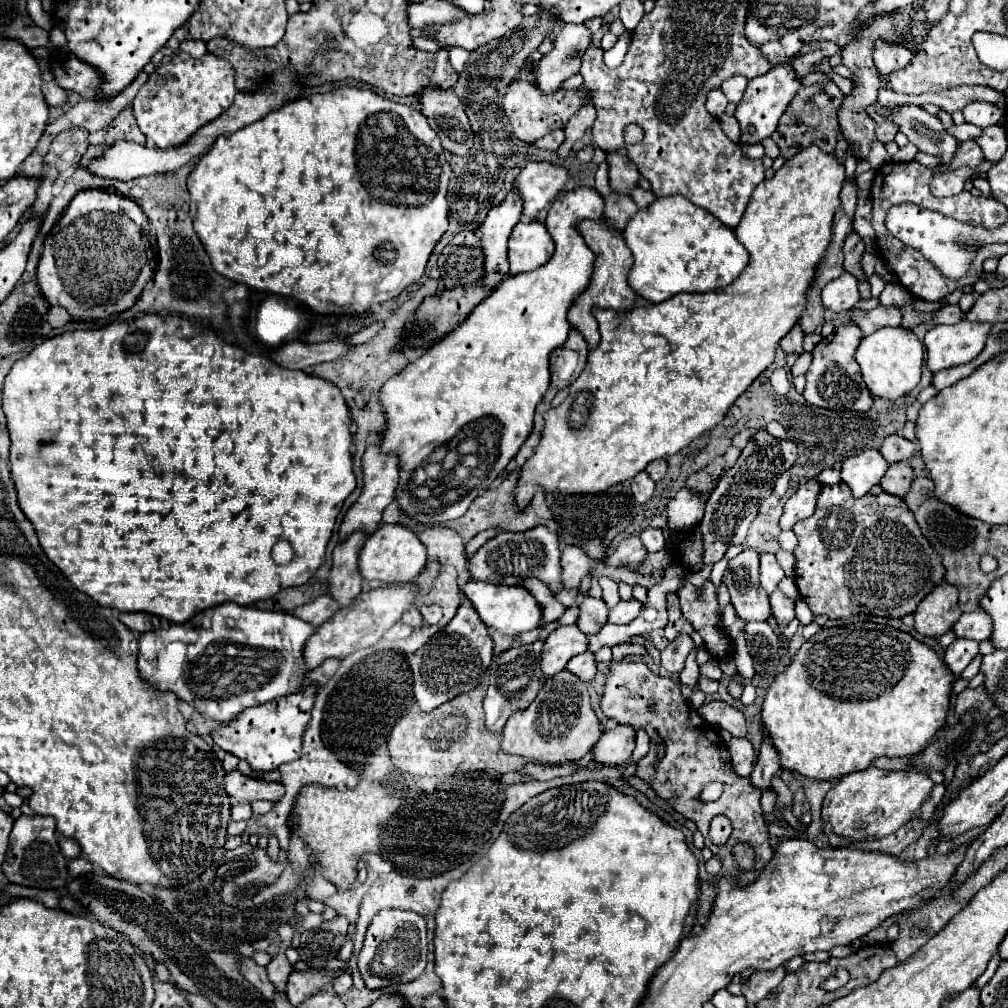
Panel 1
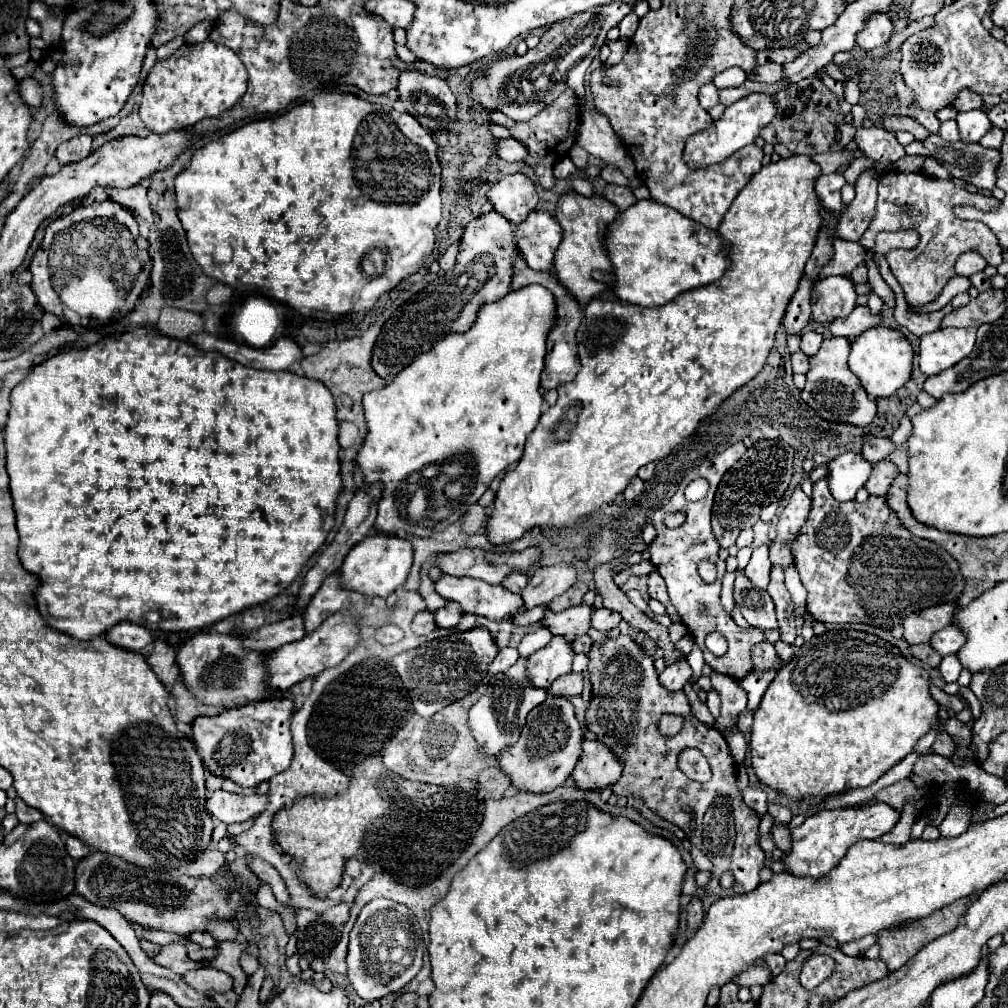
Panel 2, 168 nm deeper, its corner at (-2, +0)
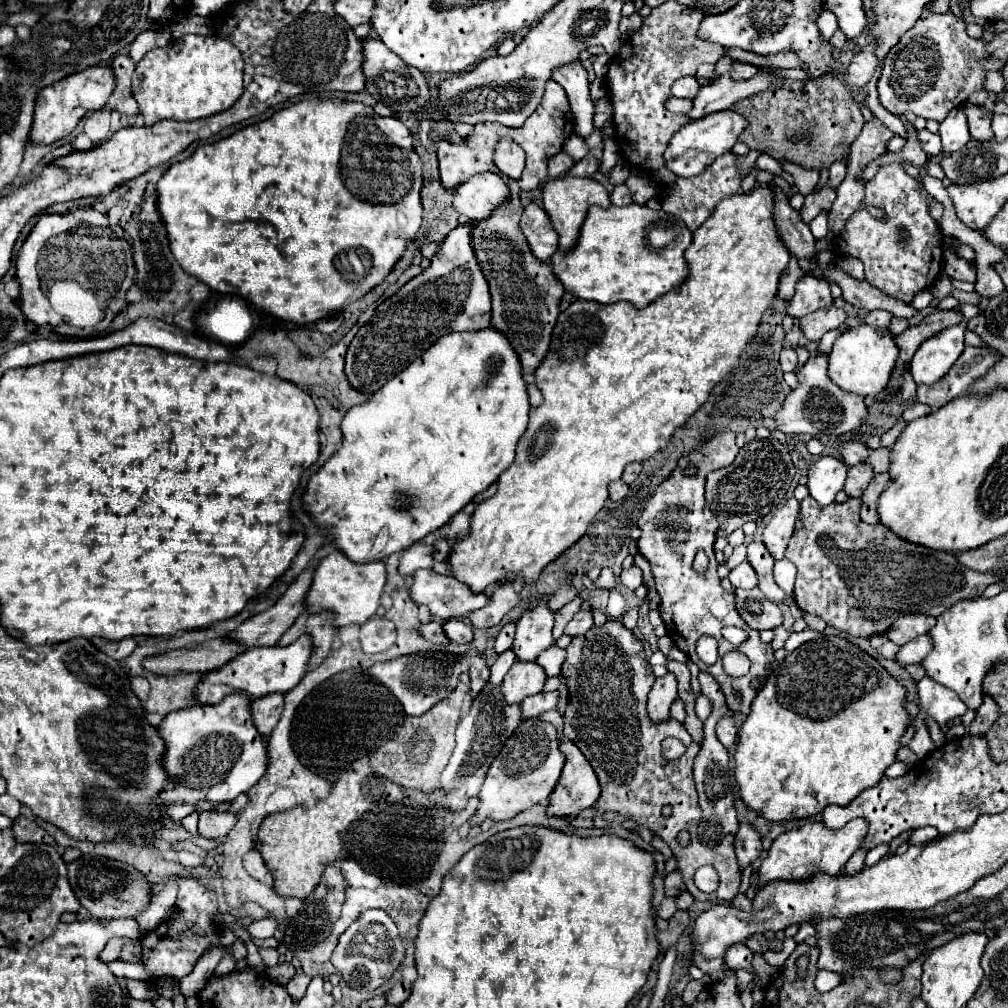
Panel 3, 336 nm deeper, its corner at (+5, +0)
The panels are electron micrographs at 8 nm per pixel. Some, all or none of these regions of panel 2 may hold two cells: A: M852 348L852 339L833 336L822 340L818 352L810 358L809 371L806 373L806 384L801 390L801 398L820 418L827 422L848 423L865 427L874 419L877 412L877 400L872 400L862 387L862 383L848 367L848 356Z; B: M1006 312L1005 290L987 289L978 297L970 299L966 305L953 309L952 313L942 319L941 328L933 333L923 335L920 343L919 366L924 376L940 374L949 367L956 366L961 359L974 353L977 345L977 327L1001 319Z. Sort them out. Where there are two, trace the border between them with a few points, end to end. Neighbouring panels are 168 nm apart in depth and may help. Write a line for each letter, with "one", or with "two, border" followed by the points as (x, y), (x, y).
A: one
B: two, border (941, 328), (943, 326), (974, 326), (976, 328)

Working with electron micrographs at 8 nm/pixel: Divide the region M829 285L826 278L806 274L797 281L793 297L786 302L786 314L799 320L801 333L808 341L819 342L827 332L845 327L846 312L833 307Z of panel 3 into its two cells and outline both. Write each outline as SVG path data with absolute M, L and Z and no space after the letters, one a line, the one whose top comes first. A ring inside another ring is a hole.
M811 274L804 275L796 284L796 291L791 300L786 302L786 314L799 320L823 307L833 306L832 293L826 278L817 279Z
M831 306L801 316L798 322L806 340L819 342L827 332L843 329L846 319L847 315L843 309Z

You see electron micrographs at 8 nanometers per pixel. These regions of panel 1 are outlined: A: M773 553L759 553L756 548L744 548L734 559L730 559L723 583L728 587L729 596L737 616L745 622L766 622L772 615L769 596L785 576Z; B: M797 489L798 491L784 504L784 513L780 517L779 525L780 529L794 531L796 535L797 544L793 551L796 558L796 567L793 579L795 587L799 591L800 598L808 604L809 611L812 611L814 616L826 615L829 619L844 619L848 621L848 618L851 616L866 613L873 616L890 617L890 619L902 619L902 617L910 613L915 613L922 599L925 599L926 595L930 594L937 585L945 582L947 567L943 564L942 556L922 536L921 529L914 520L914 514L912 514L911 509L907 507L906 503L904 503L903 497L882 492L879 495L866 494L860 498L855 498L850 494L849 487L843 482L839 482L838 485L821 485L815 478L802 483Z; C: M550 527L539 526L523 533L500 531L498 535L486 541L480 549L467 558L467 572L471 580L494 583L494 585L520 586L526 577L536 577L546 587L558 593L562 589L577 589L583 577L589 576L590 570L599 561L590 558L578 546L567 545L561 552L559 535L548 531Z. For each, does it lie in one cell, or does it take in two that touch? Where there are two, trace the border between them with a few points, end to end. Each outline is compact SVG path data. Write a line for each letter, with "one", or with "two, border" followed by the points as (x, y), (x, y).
A: two, border (759, 553), (759, 584), (769, 595)
B: two, border (822, 485), (815, 498), (813, 513), (800, 520), (790, 529)
C: two, border (561, 552), (559, 555), (560, 574), (558, 582), (562, 588)

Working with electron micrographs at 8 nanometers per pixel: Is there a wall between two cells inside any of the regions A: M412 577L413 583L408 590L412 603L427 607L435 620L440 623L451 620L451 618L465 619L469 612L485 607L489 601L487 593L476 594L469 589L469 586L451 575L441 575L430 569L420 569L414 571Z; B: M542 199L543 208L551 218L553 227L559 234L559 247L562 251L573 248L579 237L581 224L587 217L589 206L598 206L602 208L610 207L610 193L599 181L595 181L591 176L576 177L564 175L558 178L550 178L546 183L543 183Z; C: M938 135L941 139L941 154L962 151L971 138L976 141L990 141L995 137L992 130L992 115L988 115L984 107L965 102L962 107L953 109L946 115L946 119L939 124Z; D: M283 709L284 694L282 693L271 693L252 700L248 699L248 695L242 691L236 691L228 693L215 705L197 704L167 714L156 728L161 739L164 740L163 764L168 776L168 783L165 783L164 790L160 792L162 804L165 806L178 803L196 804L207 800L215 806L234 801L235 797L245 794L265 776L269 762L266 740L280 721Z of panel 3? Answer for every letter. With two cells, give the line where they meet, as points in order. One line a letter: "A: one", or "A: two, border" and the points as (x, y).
A: one
B: one
C: two, border (961, 107), (966, 117), (968, 133), (972, 137)
D: two, border (252, 700), (250, 706), (252, 722), (257, 731), (266, 739)

